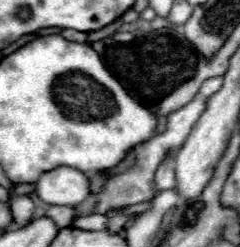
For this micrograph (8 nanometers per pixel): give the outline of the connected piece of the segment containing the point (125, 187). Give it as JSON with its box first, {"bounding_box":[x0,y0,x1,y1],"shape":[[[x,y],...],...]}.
{"bounding_box":[45,97,205,229],"shape":[[[195,97],[191,103],[183,105],[179,111],[173,111],[171,115],[167,115],[167,129],[163,133],[155,135],[151,141],[145,141],[145,143],[139,145],[139,153],[137,153],[135,165],[131,169],[109,177],[107,183],[103,185],[103,191],[89,193],[83,203],[79,203],[75,207],[49,207],[45,211],[45,215],[55,223],[57,229],[65,229],[65,227],[71,227],[77,217],[85,217],[85,215],[93,215],[93,213],[105,215],[109,209],[121,209],[121,207],[129,207],[129,205],[151,201],[157,195],[155,173],[157,173],[159,165],[165,163],[173,153],[177,153],[181,149],[181,145],[185,143],[191,127],[195,125],[195,121],[199,119],[199,115],[203,111],[205,111],[205,99],[199,99],[199,97]]]}

